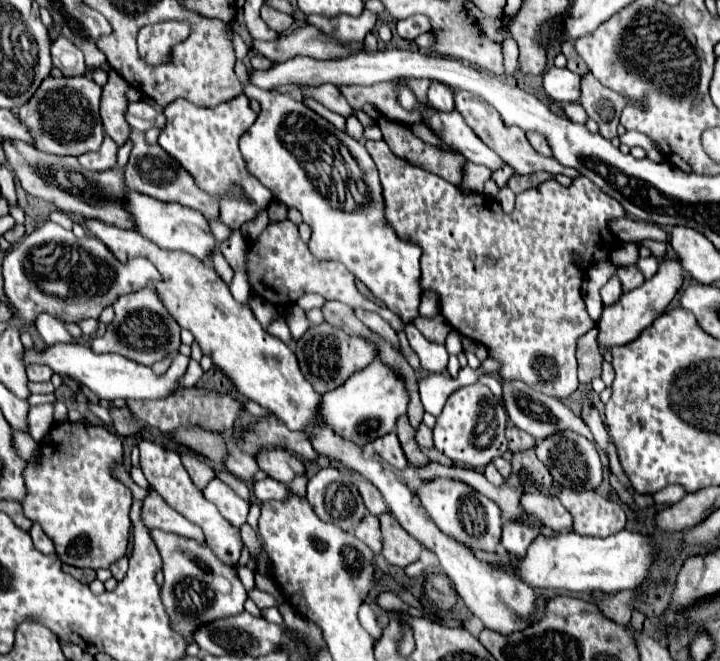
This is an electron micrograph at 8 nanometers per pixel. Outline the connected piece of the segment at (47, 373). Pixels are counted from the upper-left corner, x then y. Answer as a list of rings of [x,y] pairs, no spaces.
[[[30,364],[30,366],[26,368],[26,374],[28,374],[28,380],[30,380],[30,382],[48,382],[54,372],[52,372],[52,368],[48,368],[48,366]]]

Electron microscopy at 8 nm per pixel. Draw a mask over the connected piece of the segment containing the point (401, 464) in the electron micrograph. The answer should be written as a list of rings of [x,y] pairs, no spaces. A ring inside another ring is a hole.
[[[394,432],[382,436],[380,440],[374,440],[372,444],[374,444],[376,452],[378,452],[388,464],[392,464],[394,468],[404,470],[404,468],[408,466],[408,460],[406,460],[406,456],[404,456],[404,450],[400,448],[400,442],[396,440],[396,434],[394,434]]]

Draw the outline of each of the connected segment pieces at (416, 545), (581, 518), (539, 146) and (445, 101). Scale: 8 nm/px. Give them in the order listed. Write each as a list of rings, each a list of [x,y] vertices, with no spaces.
[[[382,514],[380,524],[384,534],[382,556],[388,564],[404,568],[420,558],[422,544],[414,536],[410,536],[392,514]]]
[[[563,488],[559,494],[560,501],[568,510],[570,514],[574,516],[574,530],[576,532],[582,532],[586,536],[610,536],[610,534],[616,534],[624,528],[626,524],[626,514],[622,510],[622,506],[614,500],[608,500],[604,496],[600,496],[598,492],[578,492],[578,494],[572,494],[572,490]]]
[[[526,132],[528,142],[532,144],[532,148],[544,156],[552,156],[552,148],[548,148],[548,140],[546,136],[540,136],[538,132]]]
[[[432,80],[428,88],[428,102],[438,110],[452,110],[454,108],[454,94],[450,86],[442,84],[440,80]]]

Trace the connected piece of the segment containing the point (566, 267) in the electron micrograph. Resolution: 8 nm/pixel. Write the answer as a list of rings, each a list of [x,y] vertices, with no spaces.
[[[366,140],[366,150],[372,156],[378,172],[380,172],[380,182],[382,182],[382,196],[384,196],[384,218],[388,218],[390,226],[394,228],[394,232],[398,232],[398,236],[402,240],[410,240],[414,244],[418,244],[422,248],[422,258],[420,258],[420,266],[422,266],[422,276],[420,276],[420,288],[422,292],[436,292],[438,302],[440,302],[440,314],[450,322],[450,326],[454,330],[458,330],[462,336],[484,344],[488,350],[488,358],[496,360],[500,364],[500,378],[502,380],[520,380],[524,384],[528,384],[530,388],[544,392],[548,396],[554,398],[568,398],[576,388],[578,388],[578,378],[576,378],[576,342],[582,334],[586,334],[588,330],[594,328],[594,320],[588,316],[586,312],[586,304],[584,298],[580,294],[582,288],[582,270],[580,270],[580,260],[586,262],[588,266],[594,266],[596,262],[610,262],[610,248],[615,246],[616,238],[610,224],[614,218],[626,218],[624,208],[620,208],[618,200],[612,200],[612,196],[604,194],[600,188],[596,188],[596,184],[592,184],[592,180],[588,180],[586,176],[576,178],[568,188],[560,186],[554,178],[538,184],[536,188],[528,188],[520,194],[516,194],[516,206],[512,212],[504,212],[500,202],[494,198],[488,198],[486,194],[476,194],[476,192],[462,192],[460,188],[456,188],[454,184],[448,184],[446,180],[442,180],[440,176],[426,172],[422,168],[410,166],[406,160],[398,158],[396,154],[392,154],[392,150],[388,148],[388,144],[384,140],[372,142]]]

